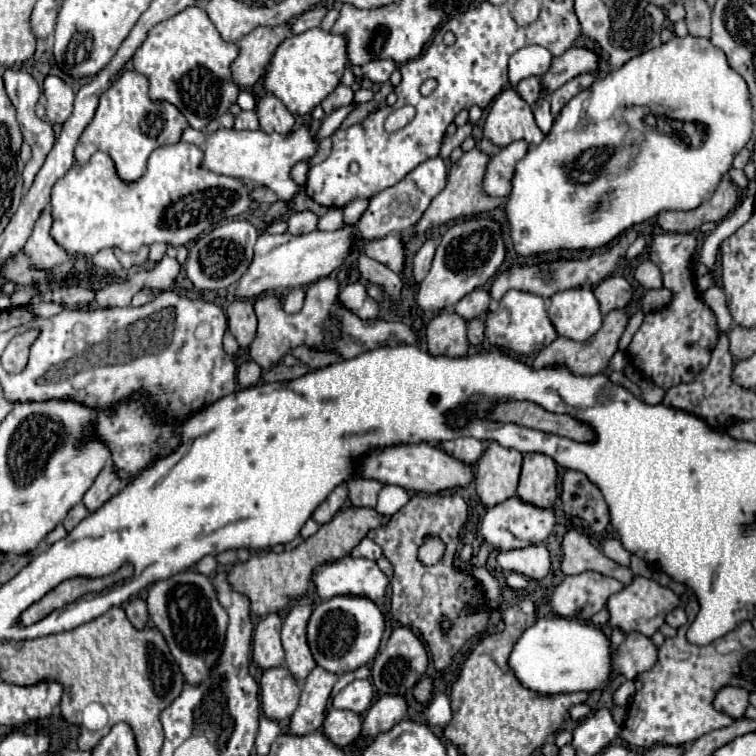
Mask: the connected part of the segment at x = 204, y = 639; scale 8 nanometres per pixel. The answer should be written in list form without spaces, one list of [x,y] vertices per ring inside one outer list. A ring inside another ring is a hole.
[[[190,570],[158,580],[148,588],[148,616],[164,634],[168,648],[180,666],[186,682],[194,684],[206,676],[206,670],[216,662],[226,638],[228,616],[216,598],[216,590],[208,576]]]

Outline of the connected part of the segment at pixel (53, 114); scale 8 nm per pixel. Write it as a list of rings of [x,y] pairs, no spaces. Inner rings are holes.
[[[50,74],[44,78],[44,96],[48,100],[46,104],[48,122],[64,124],[66,118],[72,114],[72,102],[74,102],[72,88],[62,78]]]

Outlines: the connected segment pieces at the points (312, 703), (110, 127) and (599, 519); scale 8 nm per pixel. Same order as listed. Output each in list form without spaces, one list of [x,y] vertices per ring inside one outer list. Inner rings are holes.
[[[316,666],[304,686],[302,686],[302,696],[300,696],[300,704],[296,708],[296,712],[292,714],[292,722],[290,722],[290,732],[296,736],[308,734],[308,732],[316,732],[322,728],[324,722],[324,712],[332,694],[332,688],[336,684],[338,676],[322,670],[320,666]]]
[[[122,70],[110,88],[100,96],[100,104],[92,122],[78,138],[74,156],[76,162],[86,164],[94,152],[102,150],[114,160],[120,178],[132,182],[144,174],[150,152],[158,146],[176,144],[186,128],[188,122],[174,104],[150,100],[148,78],[144,74],[138,74],[136,70]]]
[[[566,470],[562,476],[560,500],[568,514],[586,520],[594,532],[602,532],[610,522],[602,492],[582,472]]]

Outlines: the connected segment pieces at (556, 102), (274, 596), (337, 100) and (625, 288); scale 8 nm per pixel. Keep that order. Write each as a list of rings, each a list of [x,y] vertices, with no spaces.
[[[580,74],[580,76],[576,76],[576,78],[568,80],[564,86],[560,86],[556,92],[552,92],[552,94],[550,94],[550,104],[552,104],[552,114],[554,114],[554,118],[558,118],[560,112],[562,112],[562,108],[564,108],[578,92],[586,90],[594,80],[596,80],[594,74]]]
[[[344,508],[340,510],[326,526],[322,526],[314,536],[306,538],[300,546],[296,546],[290,552],[270,552],[270,550],[258,550],[252,552],[248,562],[238,562],[230,574],[228,580],[234,586],[234,590],[246,594],[252,602],[252,614],[266,616],[270,612],[282,612],[292,600],[300,598],[308,590],[310,574],[314,566],[328,562],[330,558],[342,558],[348,556],[350,550],[372,530],[384,524],[384,516],[378,514],[374,508]]]
[[[338,84],[336,90],[326,96],[326,100],[322,102],[322,108],[324,108],[326,114],[330,114],[332,110],[336,110],[336,108],[340,108],[340,106],[344,106],[344,104],[350,104],[352,100],[354,100],[354,92],[352,92],[348,86]]]
[[[618,274],[608,276],[606,280],[602,280],[594,288],[594,296],[596,296],[598,304],[600,304],[602,314],[608,314],[614,308],[624,308],[624,306],[636,302],[632,286],[628,284],[626,278],[618,276]]]

